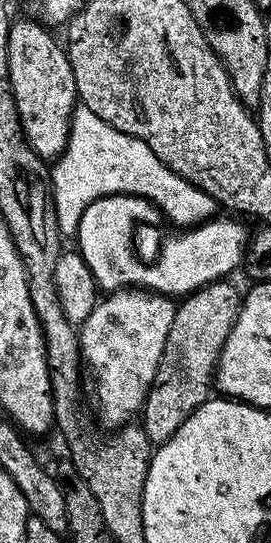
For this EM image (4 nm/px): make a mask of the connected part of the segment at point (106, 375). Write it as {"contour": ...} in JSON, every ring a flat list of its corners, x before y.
{"contour":[[145,289,115,291,102,298,81,320,80,346,85,366,90,366,98,382,94,387,98,419,110,427,108,429,121,429,146,403,168,341,168,329,172,329,176,303,171,296]]}

